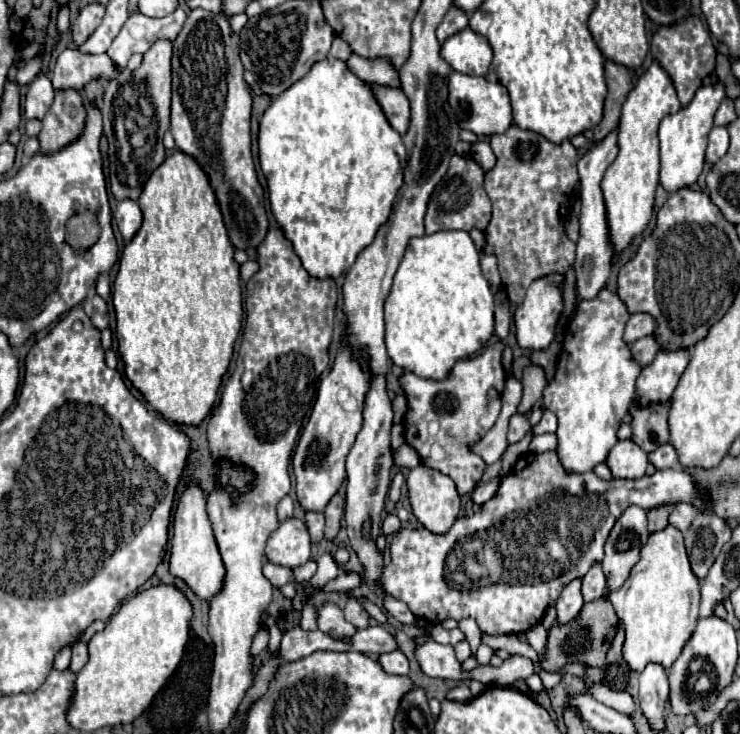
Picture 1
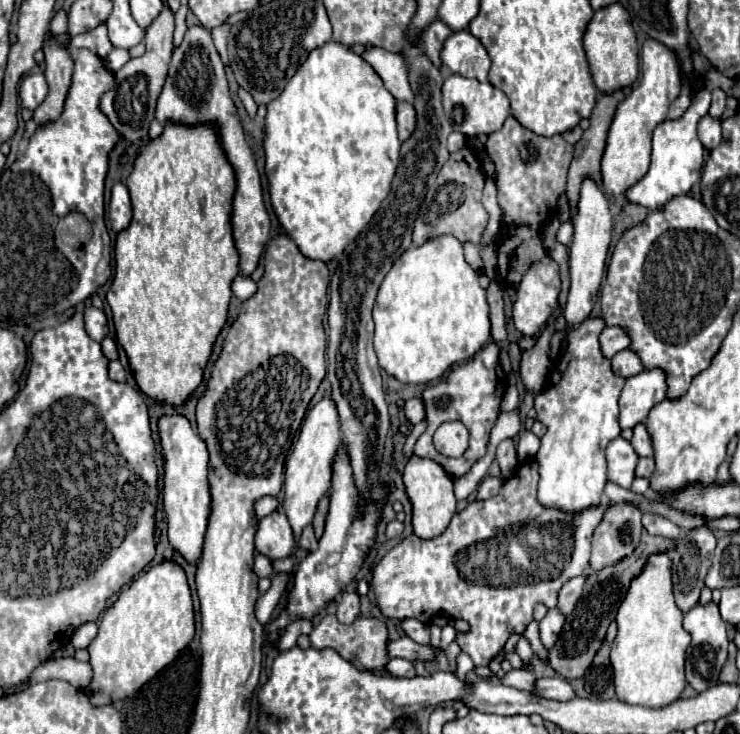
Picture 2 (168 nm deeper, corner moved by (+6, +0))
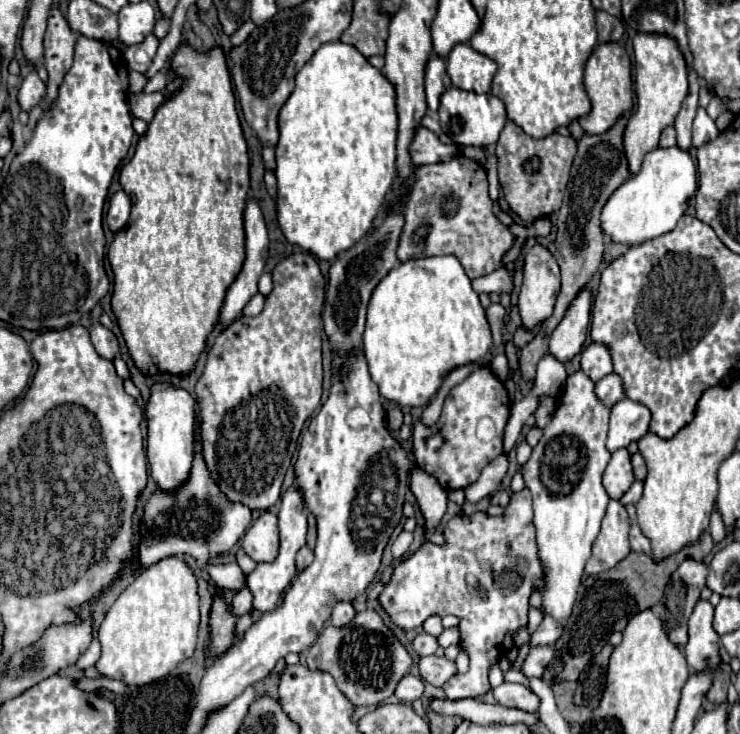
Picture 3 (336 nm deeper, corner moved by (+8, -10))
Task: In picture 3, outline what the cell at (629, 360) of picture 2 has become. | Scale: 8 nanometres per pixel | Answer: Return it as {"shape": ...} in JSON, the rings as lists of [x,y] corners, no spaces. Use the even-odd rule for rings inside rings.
{"shape":[[[615,373],[597,381],[595,391],[597,391],[597,399],[601,399],[601,403],[605,403],[605,407],[613,407],[617,401],[625,399],[621,377],[615,375]]]}

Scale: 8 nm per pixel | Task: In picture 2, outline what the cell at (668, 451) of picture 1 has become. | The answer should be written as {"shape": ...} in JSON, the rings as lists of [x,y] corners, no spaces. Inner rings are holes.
{"shape":[[[641,457],[639,463],[637,463],[635,475],[649,479],[649,477],[653,475],[653,471],[655,471],[655,459],[653,459],[653,457]]]}

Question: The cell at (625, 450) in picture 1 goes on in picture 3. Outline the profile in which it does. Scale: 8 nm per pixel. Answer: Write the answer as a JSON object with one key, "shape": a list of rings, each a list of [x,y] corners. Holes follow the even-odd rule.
{"shape":[[[617,449],[603,475],[603,487],[611,499],[621,499],[621,495],[633,485],[635,475],[631,467],[631,455],[627,449]]]}

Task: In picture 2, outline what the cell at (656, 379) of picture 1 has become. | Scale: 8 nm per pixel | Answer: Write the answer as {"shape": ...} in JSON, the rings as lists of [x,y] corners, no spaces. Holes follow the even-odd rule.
{"shape":[[[659,367],[645,369],[627,379],[619,399],[619,425],[633,429],[645,421],[649,411],[667,397],[667,373]]]}

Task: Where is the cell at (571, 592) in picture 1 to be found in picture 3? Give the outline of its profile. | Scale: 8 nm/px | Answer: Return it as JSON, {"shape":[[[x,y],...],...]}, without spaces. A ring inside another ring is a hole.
{"shape":[[[545,645],[545,647],[533,647],[529,651],[529,655],[525,657],[523,665],[521,665],[521,673],[527,679],[531,679],[531,677],[539,677],[541,679],[547,663],[551,661],[551,657],[553,657],[553,649],[549,645]]]}

